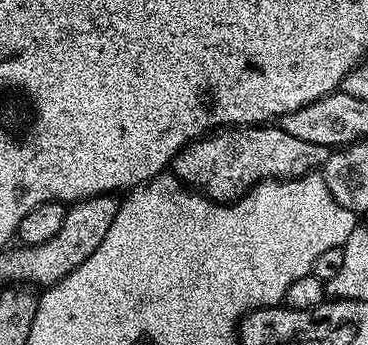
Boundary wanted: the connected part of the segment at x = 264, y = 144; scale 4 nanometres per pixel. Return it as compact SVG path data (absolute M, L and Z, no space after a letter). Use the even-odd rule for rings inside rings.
M280 125L239 126L206 133L205 137L184 146L173 158L171 173L211 201L232 204L258 182L302 178L304 174L312 174L326 157L326 147L298 140L296 136L283 132Z

